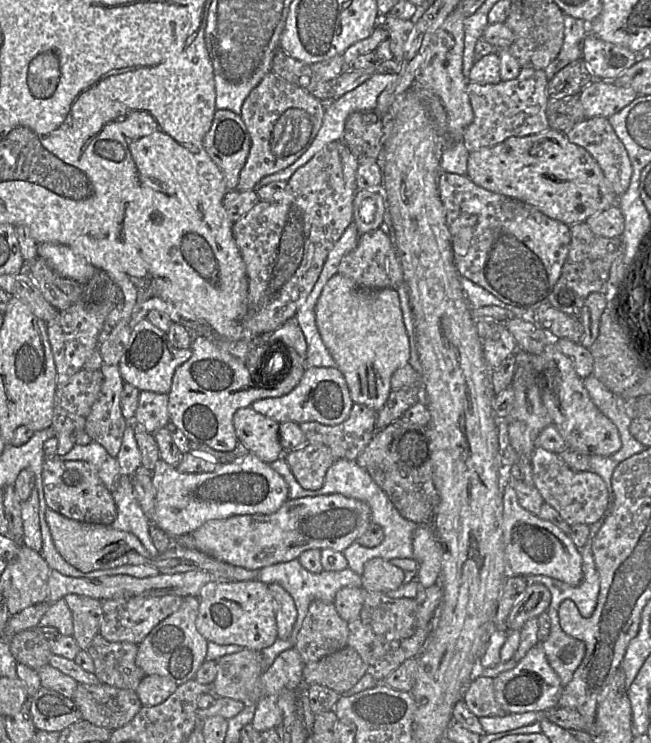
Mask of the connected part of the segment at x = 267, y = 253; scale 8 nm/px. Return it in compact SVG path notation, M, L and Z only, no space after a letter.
M337 140L327 144L323 149L317 152L305 165L298 168L290 179L286 182L285 190L282 192L280 200L266 202L260 200L256 205L242 216L238 221L233 222L232 233L234 240L239 248L242 260L245 264L248 280L247 311L242 318L241 328L244 338L259 337L261 334L270 334L288 320L293 318L298 308L305 302L311 293L329 252L333 249L335 243L340 239L345 230L353 222L353 199L358 190L356 177L353 182L348 182L344 172L344 162L342 158L343 149L348 150L354 155L342 140Z

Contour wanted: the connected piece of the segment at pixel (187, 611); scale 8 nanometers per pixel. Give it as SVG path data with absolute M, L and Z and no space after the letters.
M198 596L184 597L178 610L156 625L138 644L136 664L146 675L167 677L178 685L195 678L197 670L206 660L209 642L196 628L199 605Z

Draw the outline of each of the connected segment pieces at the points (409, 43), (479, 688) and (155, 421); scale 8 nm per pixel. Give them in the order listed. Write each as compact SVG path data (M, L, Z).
M390 14L381 16L379 25L387 32L387 40L394 59L406 64L421 48L421 38L412 20L402 20Z
M477 676L467 685L462 701L477 717L503 716L507 712L496 700L494 678Z
M140 391L134 421L137 426L151 434L162 427L166 427L170 423L168 395Z

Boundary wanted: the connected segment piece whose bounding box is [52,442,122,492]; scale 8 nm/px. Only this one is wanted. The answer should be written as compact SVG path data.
M91 442L86 445L75 445L67 454L56 455L52 458L56 458L58 460L81 460L90 463L95 467L103 484L110 492L115 491L122 476L122 472L116 457L111 456L104 447L95 442Z

